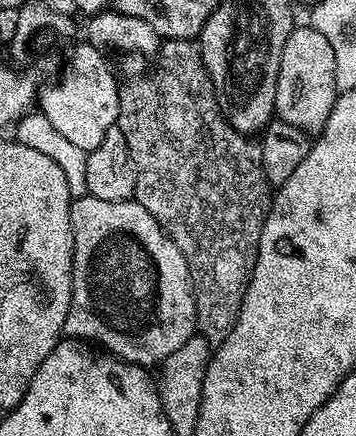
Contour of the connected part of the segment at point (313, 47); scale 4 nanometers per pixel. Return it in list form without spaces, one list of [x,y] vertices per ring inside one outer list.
[[[295,25],[280,56],[280,72],[274,97],[275,115],[283,122],[296,124],[296,128],[305,130],[311,136],[317,135],[324,128],[339,93],[332,44],[328,44],[326,37],[315,26]]]

